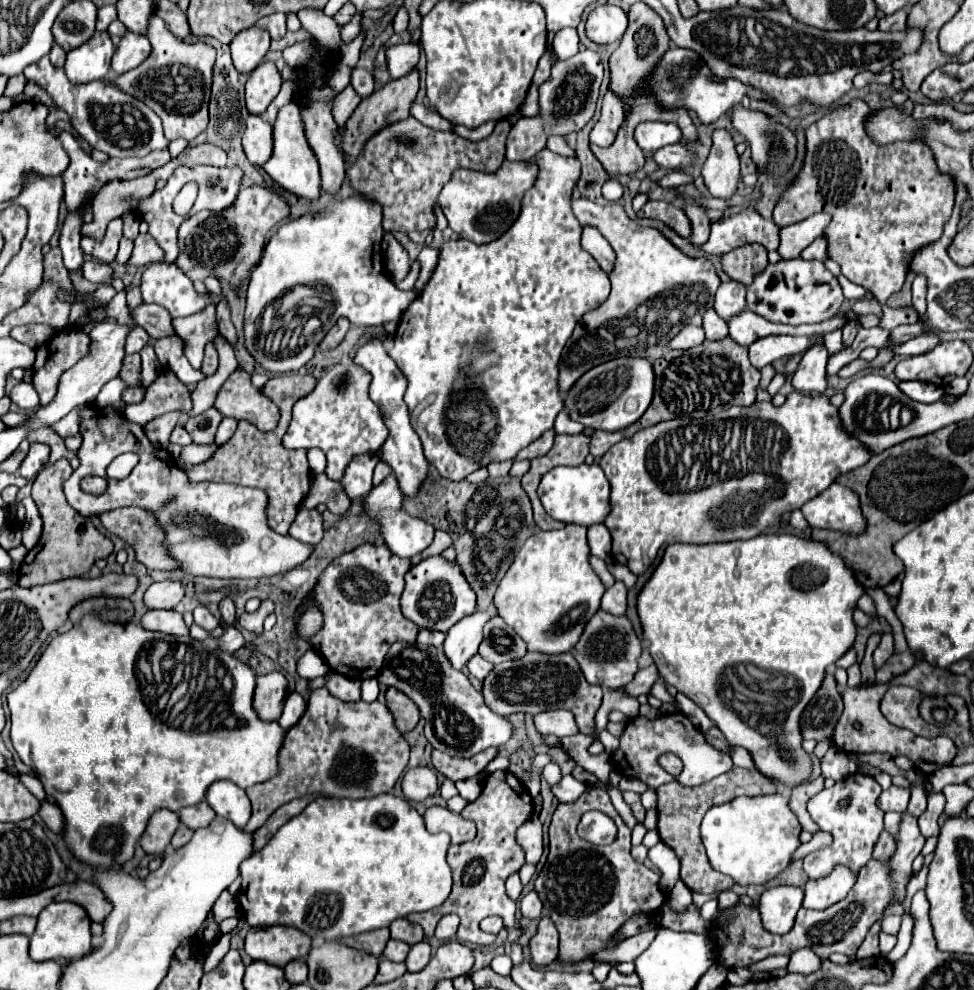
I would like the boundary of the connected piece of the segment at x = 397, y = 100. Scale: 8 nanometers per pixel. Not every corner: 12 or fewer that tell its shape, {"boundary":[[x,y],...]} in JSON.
{"boundary":[[418,68],[360,102],[342,134],[356,160],[380,128],[410,116]]}

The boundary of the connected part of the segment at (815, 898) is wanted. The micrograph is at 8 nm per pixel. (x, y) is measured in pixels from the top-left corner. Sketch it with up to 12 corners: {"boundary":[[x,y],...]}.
{"boundary":[[846,866],[804,884],[804,908],[824,910],[848,896],[856,874]]}

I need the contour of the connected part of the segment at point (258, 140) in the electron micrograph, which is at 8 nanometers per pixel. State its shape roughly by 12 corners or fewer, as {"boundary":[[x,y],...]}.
{"boundary":[[248,116],[242,146],[254,166],[272,154],[272,126]]}

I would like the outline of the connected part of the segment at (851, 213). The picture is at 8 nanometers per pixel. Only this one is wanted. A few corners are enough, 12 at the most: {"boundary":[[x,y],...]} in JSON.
{"boundary":[[864,100],[806,130],[778,226],[812,214],[880,302],[940,240],[956,184],[924,142],[880,146]]}

